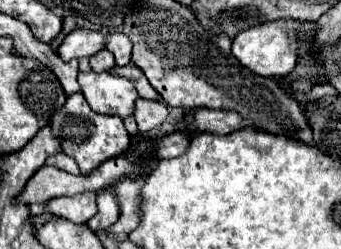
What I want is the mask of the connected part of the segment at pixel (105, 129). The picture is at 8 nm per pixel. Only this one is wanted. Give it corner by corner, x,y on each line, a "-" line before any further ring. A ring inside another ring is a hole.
73,94
67,98
67,102
53,116
51,128
53,128
53,134
61,140
63,152
75,158
83,174
89,174
91,170
95,170
99,164
103,164
109,158
117,158
125,154
131,142
123,126
123,120
117,116
105,116
105,114
93,112
87,100
83,98
83,94

